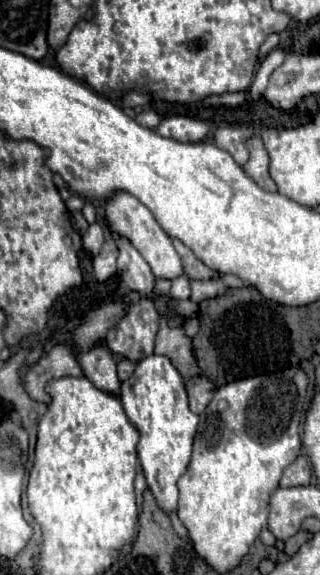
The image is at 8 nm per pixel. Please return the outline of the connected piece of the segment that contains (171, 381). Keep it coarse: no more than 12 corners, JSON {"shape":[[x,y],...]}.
{"shape":[[151,354],[121,382],[137,454],[157,504],[177,480],[199,424],[183,380]]}

